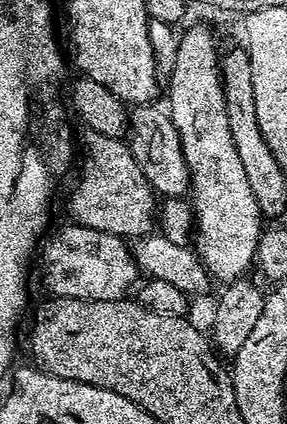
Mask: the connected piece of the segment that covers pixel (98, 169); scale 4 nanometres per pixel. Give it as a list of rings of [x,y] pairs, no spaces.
[[[90,130],[82,134],[83,165],[79,168],[79,181],[67,200],[70,219],[124,238],[152,235],[157,228],[157,194],[145,174],[141,174],[141,166],[137,166],[137,158],[133,158],[126,139],[109,138]]]

